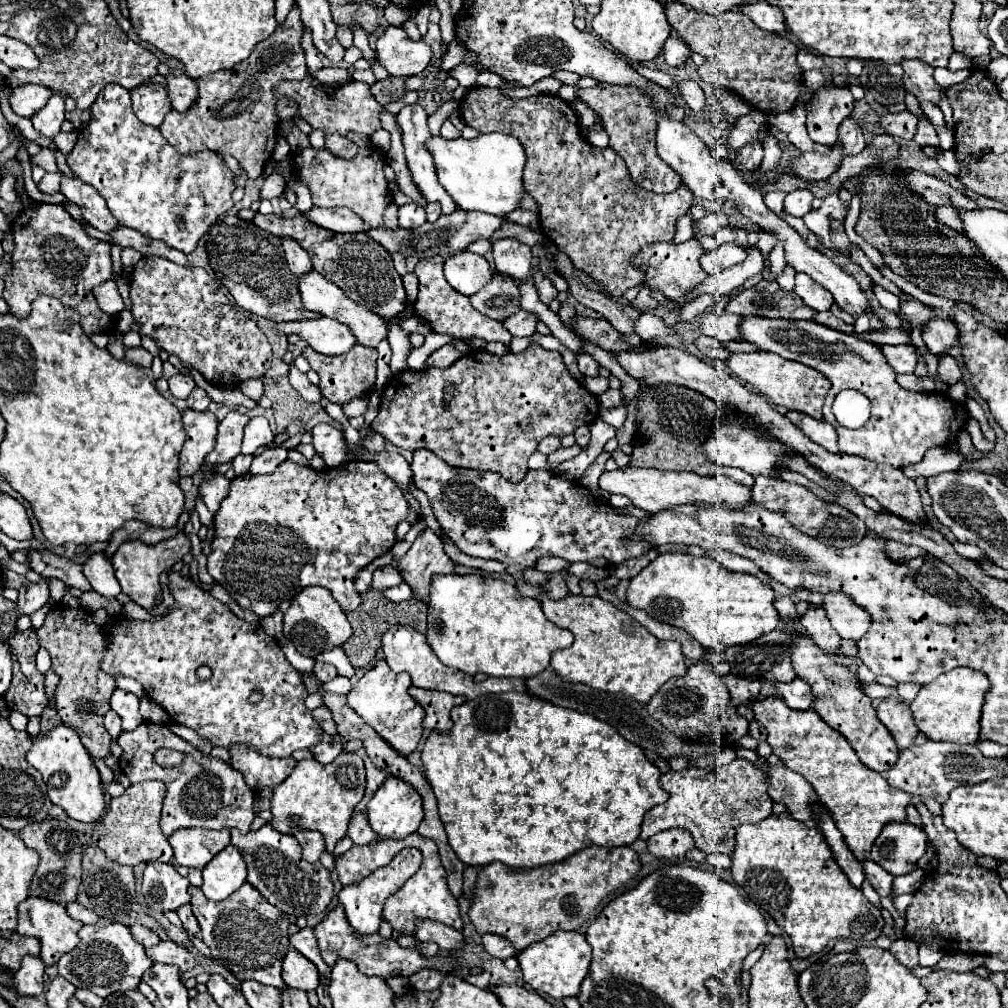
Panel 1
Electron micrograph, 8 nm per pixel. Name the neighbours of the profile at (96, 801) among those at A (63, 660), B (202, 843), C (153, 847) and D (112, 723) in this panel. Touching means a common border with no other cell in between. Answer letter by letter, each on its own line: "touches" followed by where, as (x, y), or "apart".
A: touches (79, 738)
B: apart
C: touches (100, 815)
D: apart

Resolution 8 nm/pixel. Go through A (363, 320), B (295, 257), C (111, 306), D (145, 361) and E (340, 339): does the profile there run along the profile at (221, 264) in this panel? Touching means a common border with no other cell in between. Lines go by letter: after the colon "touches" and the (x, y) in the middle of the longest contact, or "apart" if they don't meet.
A: touches (302, 301)
B: touches (286, 261)
C: apart
D: apart
E: touches (298, 320)

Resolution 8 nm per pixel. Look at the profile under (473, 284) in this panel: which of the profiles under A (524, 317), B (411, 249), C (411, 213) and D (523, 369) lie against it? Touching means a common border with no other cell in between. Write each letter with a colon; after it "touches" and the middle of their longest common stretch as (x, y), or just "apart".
A: apart
B: touches (459, 251)
C: apart
D: apart

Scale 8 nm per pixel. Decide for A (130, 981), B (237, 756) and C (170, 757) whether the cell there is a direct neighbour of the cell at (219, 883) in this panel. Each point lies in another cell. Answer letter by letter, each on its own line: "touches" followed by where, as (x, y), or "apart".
A: apart
B: apart
C: apart

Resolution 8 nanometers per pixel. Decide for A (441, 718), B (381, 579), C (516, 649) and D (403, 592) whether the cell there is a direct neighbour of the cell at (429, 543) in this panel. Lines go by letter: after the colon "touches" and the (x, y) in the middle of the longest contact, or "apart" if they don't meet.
A: apart
B: touches (387, 565)
C: touches (430, 581)
D: touches (409, 587)

